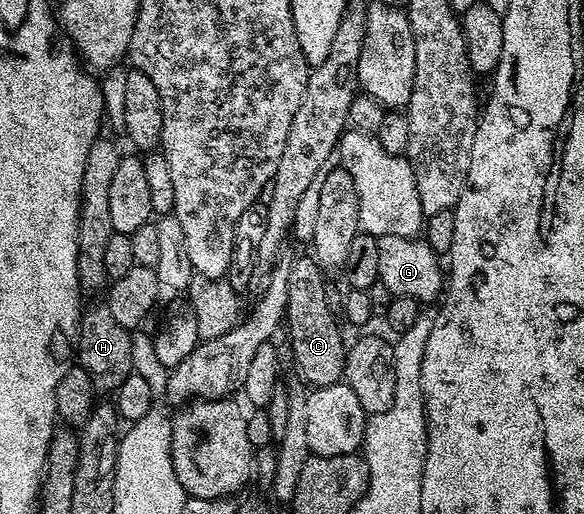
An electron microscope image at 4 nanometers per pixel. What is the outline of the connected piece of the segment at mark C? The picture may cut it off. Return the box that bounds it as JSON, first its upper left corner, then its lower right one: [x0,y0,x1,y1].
[285,255,348,389]

